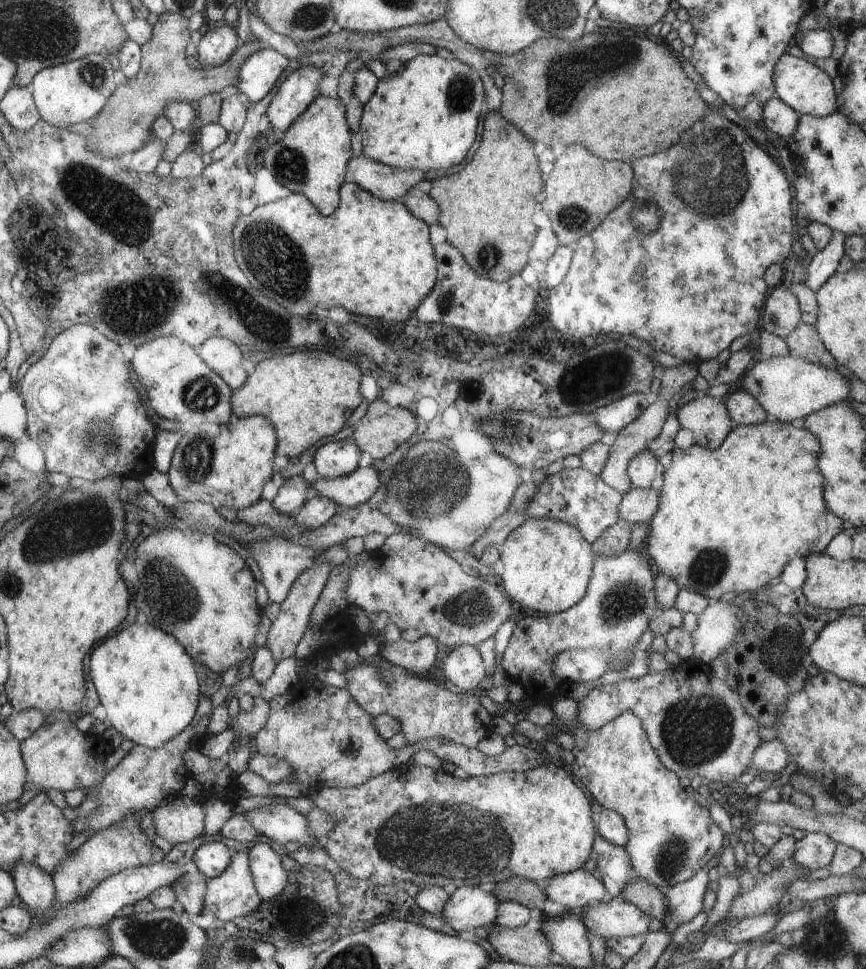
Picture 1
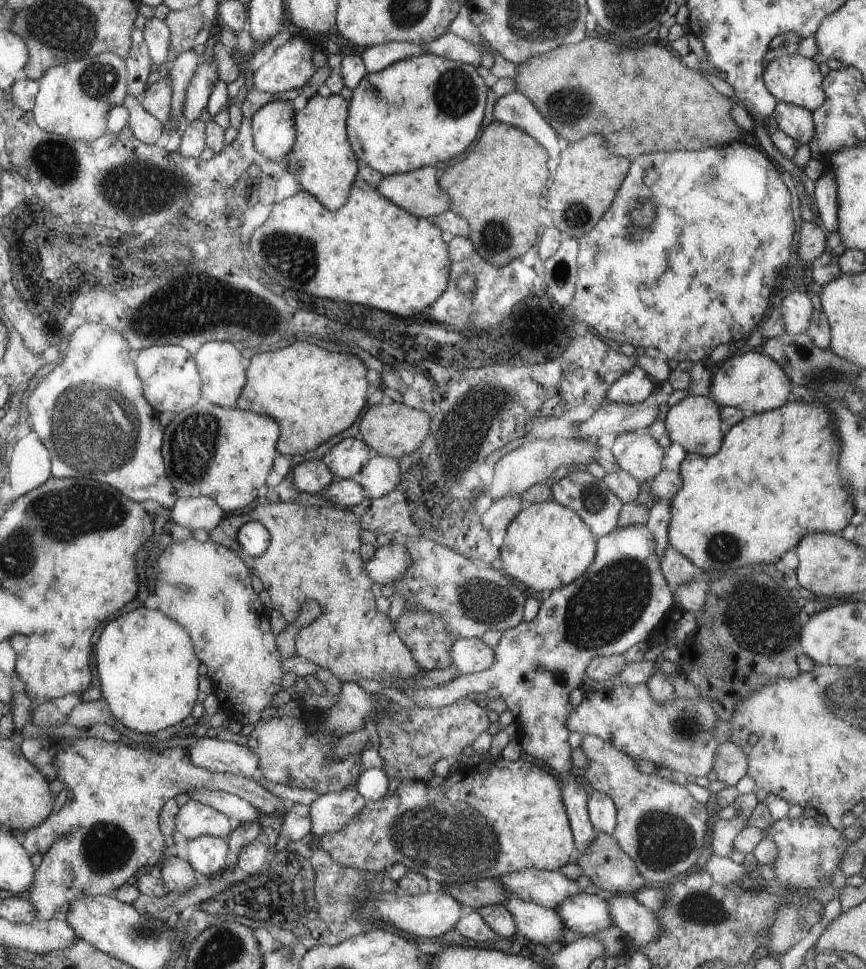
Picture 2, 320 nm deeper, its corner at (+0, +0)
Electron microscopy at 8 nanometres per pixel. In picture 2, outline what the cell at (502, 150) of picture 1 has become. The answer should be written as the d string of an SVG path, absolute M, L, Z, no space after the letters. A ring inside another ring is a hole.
M494 120L478 138L475 150L472 150L464 160L452 164L440 173L442 190L450 195L452 202L449 210L469 222L471 228L469 239L477 247L481 257L495 267L508 265L518 256L526 254L538 240L536 214L540 212L540 198L550 176L546 166L548 162L546 151L535 138L521 128Z

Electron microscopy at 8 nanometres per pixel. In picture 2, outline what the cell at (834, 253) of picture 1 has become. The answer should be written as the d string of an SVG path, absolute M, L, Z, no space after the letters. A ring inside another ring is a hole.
M825 169L820 177L815 180L815 193L812 198L816 212L822 220L822 226L828 234L837 231L837 182L834 171Z

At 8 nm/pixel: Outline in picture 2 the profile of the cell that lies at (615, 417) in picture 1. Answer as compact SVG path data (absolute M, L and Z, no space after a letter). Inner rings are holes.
M634 365L610 385L606 397L610 403L629 405L652 399L657 389L656 383L646 372Z

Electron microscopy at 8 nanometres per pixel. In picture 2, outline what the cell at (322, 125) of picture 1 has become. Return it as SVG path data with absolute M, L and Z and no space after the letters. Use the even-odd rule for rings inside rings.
M316 94L310 97L306 106L295 114L296 144L284 158L288 171L300 180L304 191L309 191L331 211L340 209L348 202L349 192L353 188L354 178L358 172L356 156L352 152L351 144L348 144L348 118L348 102L343 96L330 95L324 98Z

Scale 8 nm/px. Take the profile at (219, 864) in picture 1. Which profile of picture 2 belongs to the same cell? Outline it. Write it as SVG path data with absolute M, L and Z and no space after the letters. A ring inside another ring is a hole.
M199 836L188 841L187 860L198 873L210 878L228 868L229 843L223 837Z

